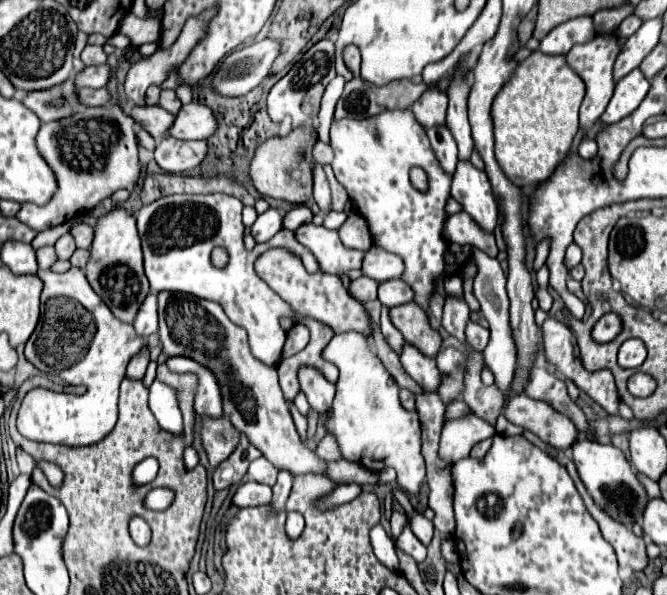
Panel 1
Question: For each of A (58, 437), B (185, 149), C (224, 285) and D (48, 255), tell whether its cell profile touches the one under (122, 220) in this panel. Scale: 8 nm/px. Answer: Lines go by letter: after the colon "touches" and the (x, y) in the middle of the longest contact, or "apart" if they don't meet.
A: touches (103, 301)
B: apart
C: touches (142, 253)
D: apart

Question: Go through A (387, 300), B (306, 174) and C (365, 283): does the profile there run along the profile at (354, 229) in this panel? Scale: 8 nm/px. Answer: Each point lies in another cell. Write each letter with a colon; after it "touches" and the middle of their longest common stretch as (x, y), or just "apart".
A: apart
B: apart
C: apart

